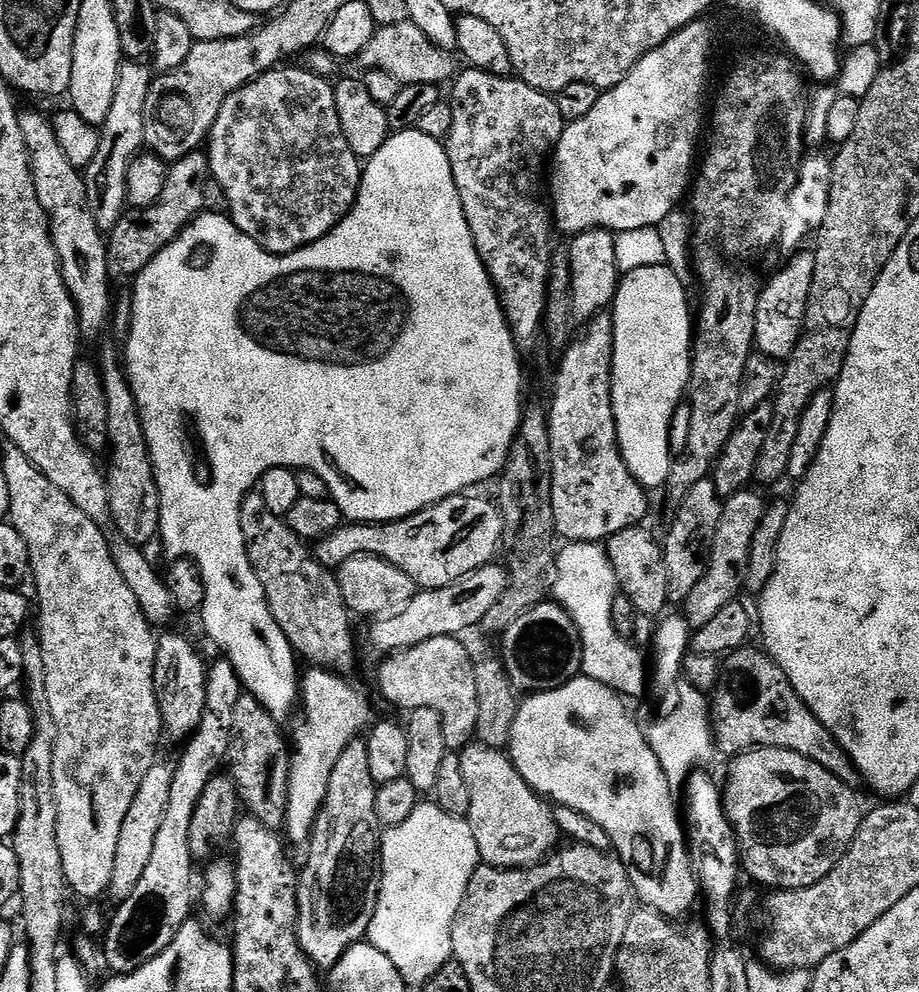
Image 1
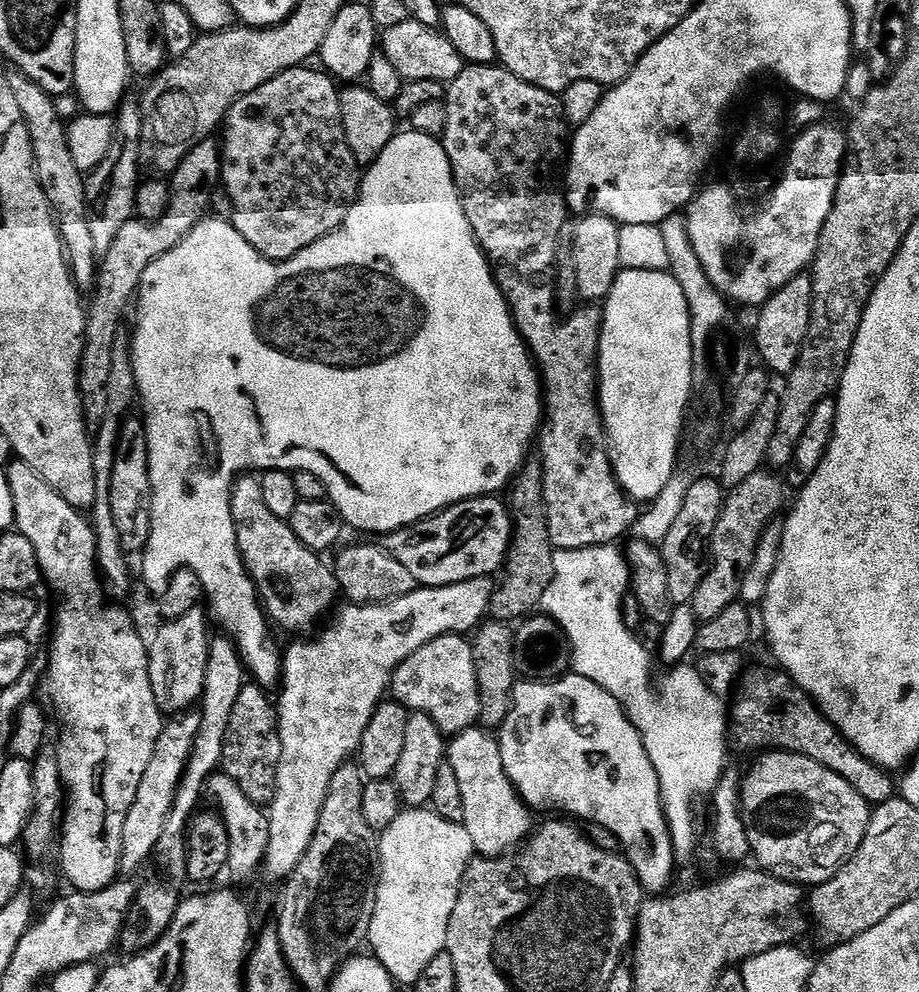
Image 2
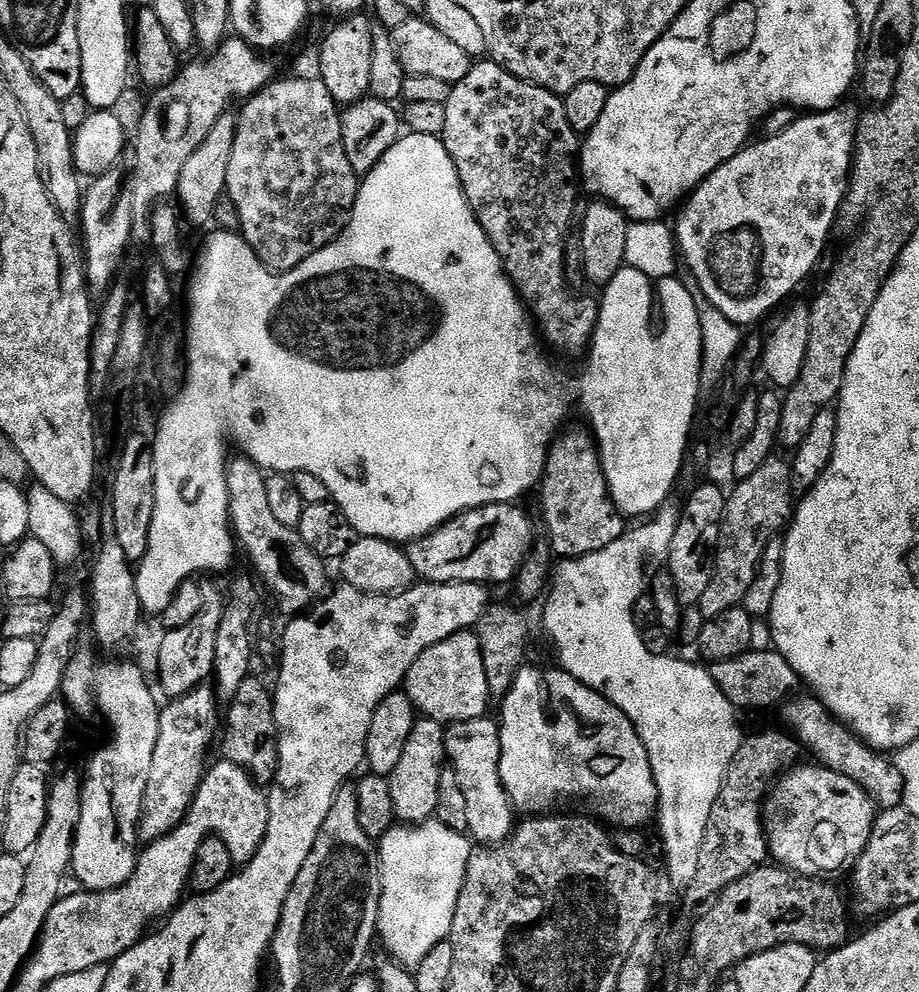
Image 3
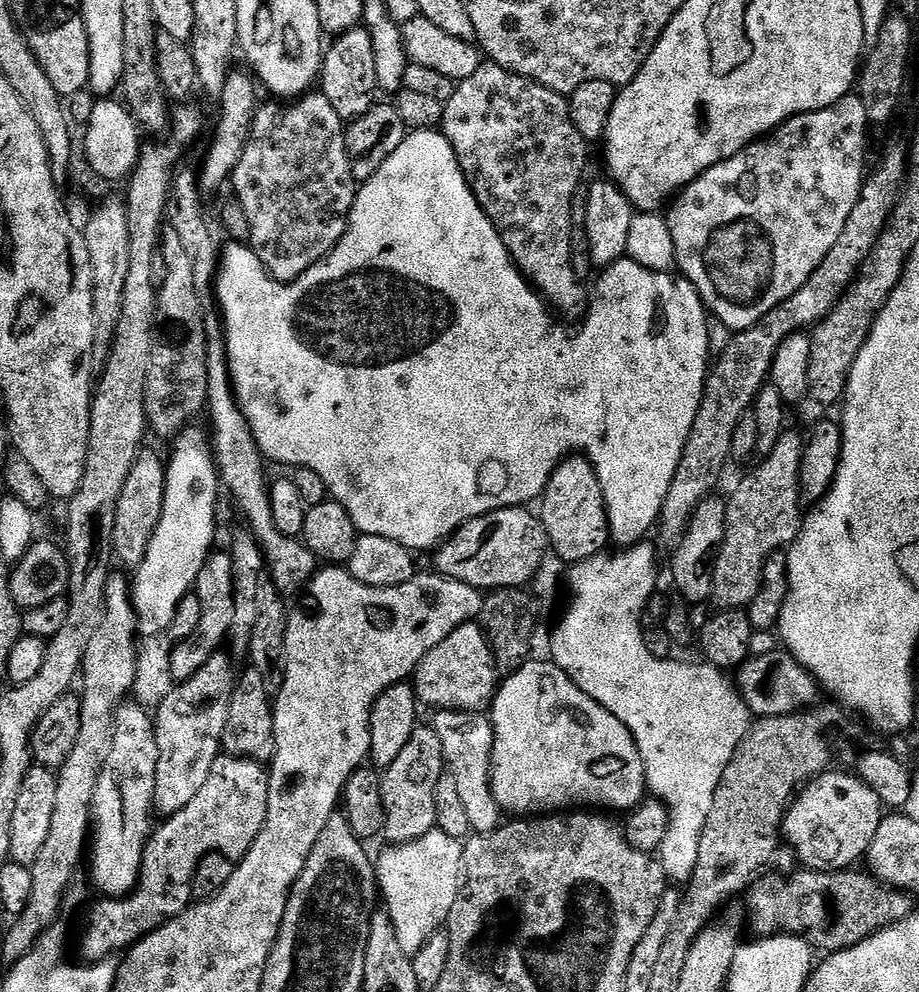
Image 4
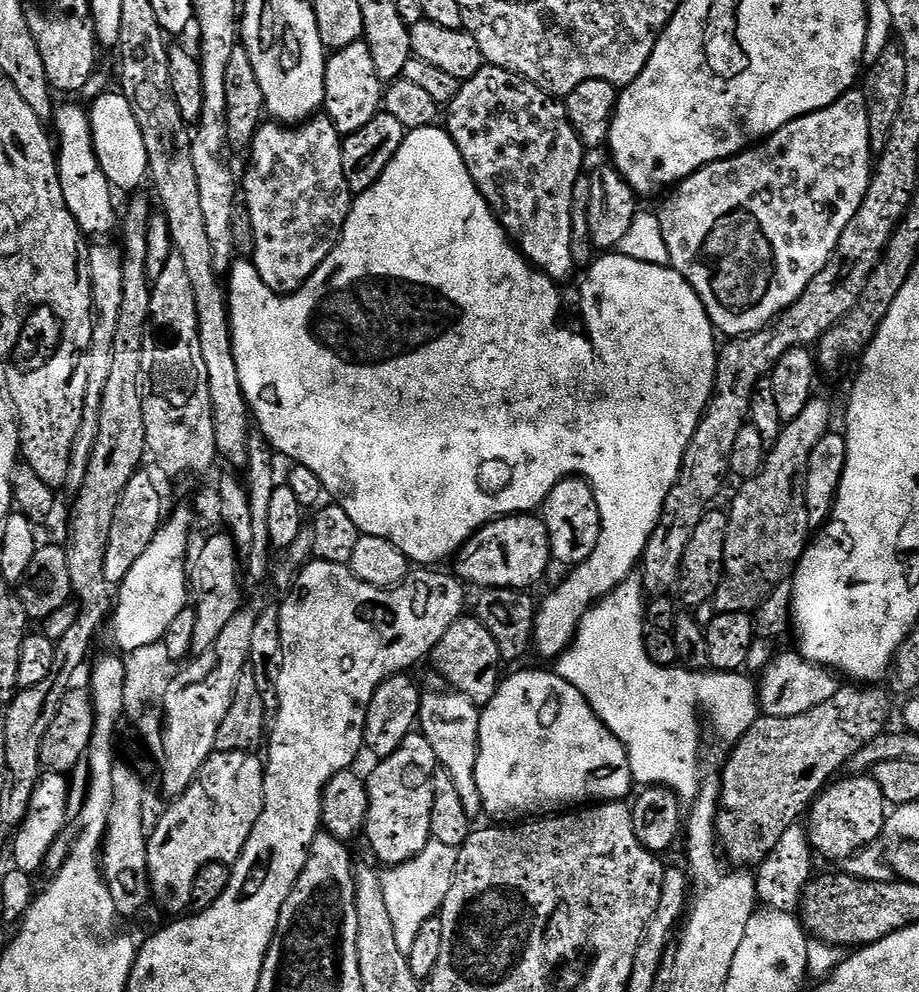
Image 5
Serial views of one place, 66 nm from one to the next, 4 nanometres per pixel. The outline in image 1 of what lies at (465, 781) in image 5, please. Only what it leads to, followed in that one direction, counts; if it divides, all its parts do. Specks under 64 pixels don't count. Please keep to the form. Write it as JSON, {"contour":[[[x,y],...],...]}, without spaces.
{"contour":[[[473,742],[460,752],[460,761],[462,774],[470,786],[470,810],[466,819],[470,830],[474,830],[474,842],[478,842],[481,861],[494,868],[530,868],[541,863],[557,847],[556,839],[562,836],[553,809],[521,778],[511,759],[501,749]]]}

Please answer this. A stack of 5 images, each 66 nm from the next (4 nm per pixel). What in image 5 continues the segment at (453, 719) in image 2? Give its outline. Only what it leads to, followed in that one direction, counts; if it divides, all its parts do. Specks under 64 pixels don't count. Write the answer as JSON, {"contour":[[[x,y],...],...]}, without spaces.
{"contour":[[[465,614],[442,634],[442,642],[432,649],[430,663],[440,671],[440,676],[445,680],[447,687],[454,692],[461,692],[466,698],[473,700],[478,706],[486,705],[490,698],[494,698],[496,688],[502,679],[502,661],[498,642],[494,642],[490,630],[482,626],[475,615]]]}

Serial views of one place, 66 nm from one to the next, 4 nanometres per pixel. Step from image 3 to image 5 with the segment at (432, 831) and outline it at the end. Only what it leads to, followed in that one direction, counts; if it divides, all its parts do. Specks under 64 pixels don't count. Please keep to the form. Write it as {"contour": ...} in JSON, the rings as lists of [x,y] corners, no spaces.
{"contour":[[[432,840],[414,858],[383,869],[380,878],[382,894],[386,894],[386,906],[390,910],[390,919],[394,922],[398,950],[409,952],[429,918],[443,908],[446,894],[450,894],[450,886],[454,882],[457,862],[457,849],[442,846],[442,842]]]}

